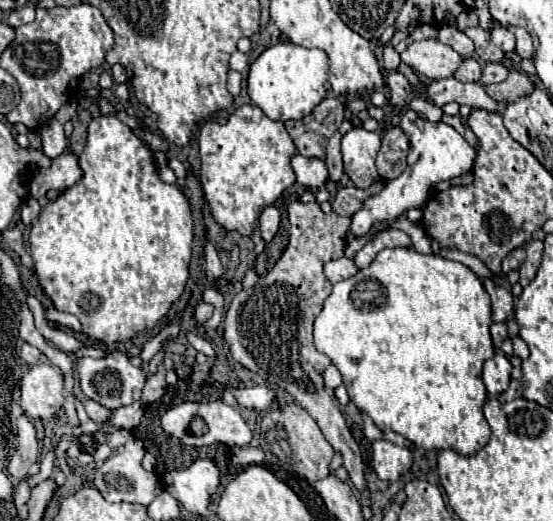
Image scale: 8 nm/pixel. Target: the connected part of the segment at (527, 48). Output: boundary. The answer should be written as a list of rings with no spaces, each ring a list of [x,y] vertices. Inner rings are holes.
[[[507,27],[507,29],[511,29],[513,33],[515,33],[515,37],[517,37],[517,55],[519,57],[533,57],[533,41],[531,41],[531,35],[525,31],[525,29],[521,29],[521,27]]]

